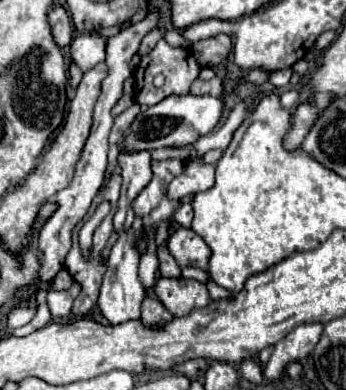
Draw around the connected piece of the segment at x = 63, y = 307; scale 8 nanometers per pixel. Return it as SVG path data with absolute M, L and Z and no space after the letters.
M77 283L71 285L71 287L65 289L65 291L47 291L47 305L49 305L51 313L53 313L55 317L65 317L65 315L69 315L69 313L71 313L73 299L77 297L77 291L81 291L81 289L77 287Z

